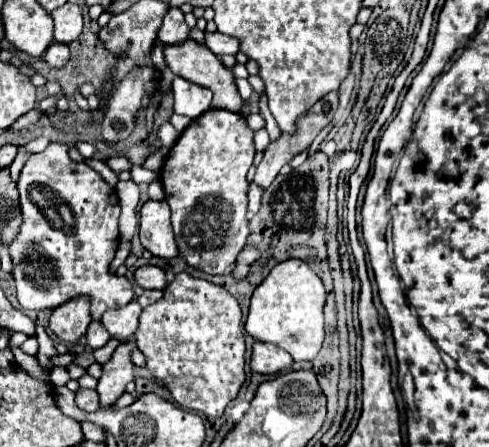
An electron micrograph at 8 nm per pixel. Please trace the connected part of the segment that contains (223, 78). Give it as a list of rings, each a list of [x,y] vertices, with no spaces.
[[[187,40],[187,44],[179,44],[179,48],[167,48],[165,46],[165,60],[167,60],[167,66],[173,70],[173,74],[183,76],[183,78],[187,78],[199,86],[207,86],[213,92],[211,108],[221,108],[221,110],[229,110],[229,112],[237,112],[237,114],[241,112],[245,102],[239,96],[233,72],[227,66],[223,66],[223,62],[207,46],[197,44],[193,40]]]

